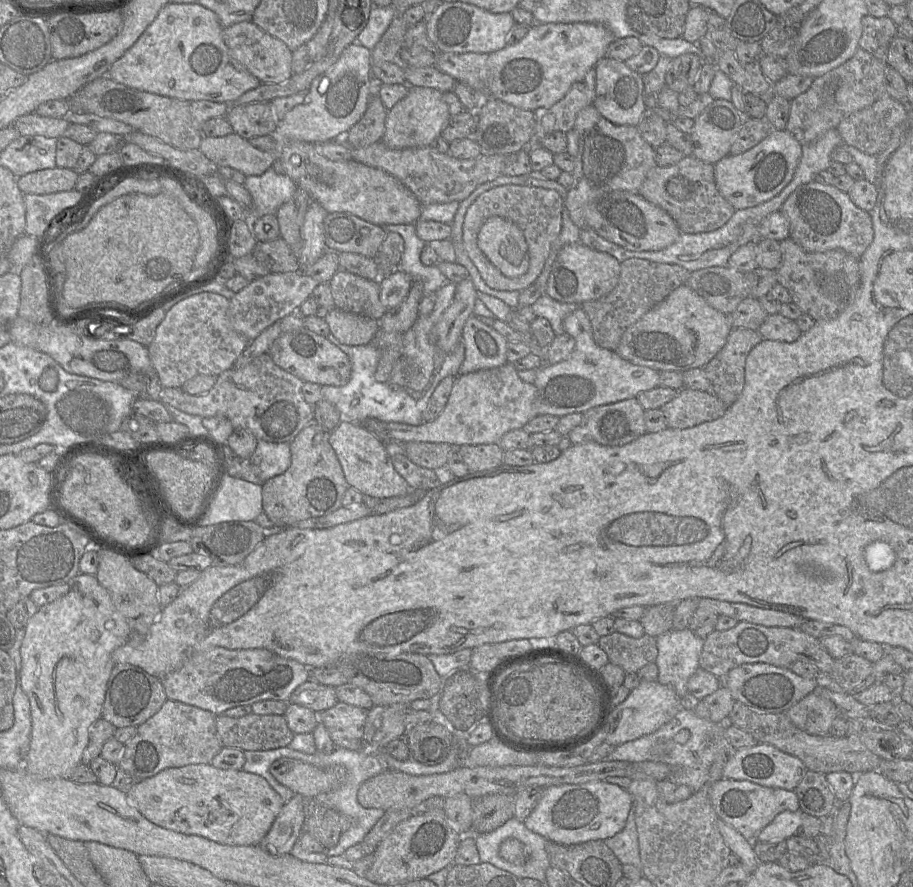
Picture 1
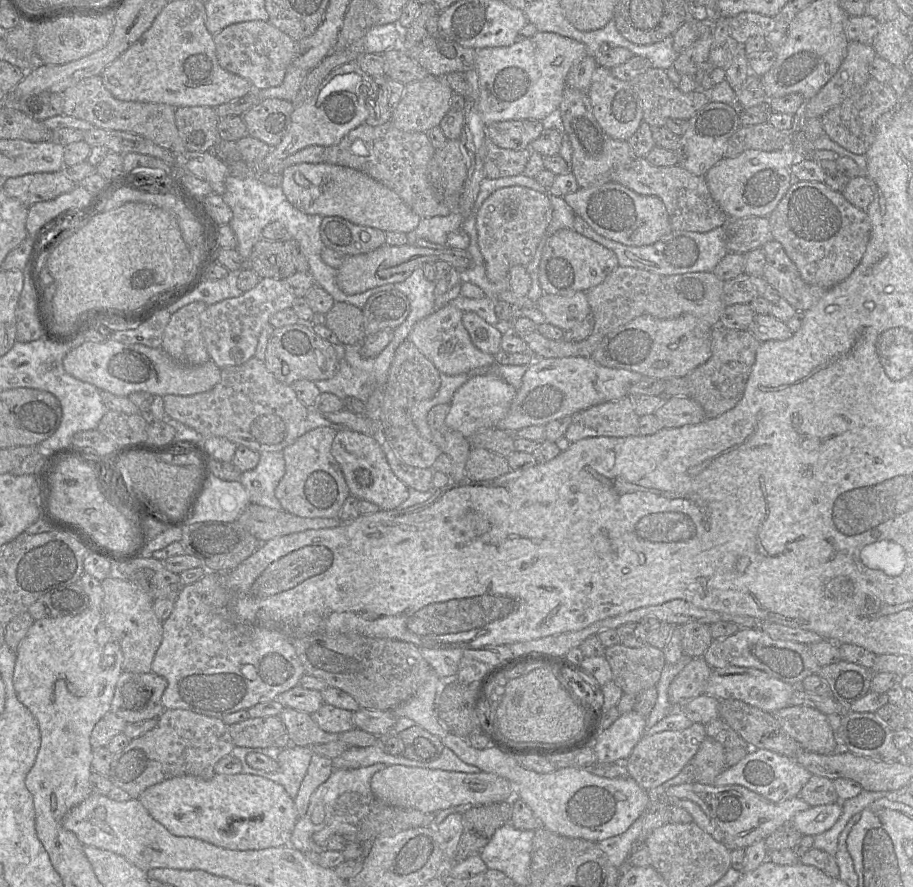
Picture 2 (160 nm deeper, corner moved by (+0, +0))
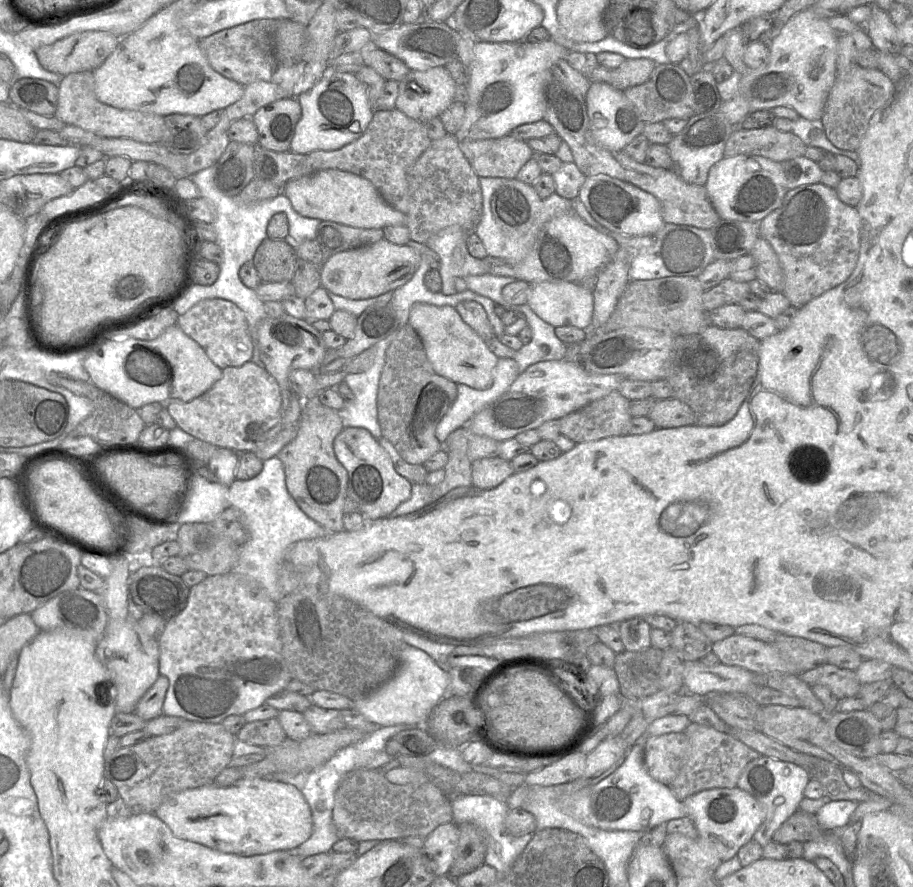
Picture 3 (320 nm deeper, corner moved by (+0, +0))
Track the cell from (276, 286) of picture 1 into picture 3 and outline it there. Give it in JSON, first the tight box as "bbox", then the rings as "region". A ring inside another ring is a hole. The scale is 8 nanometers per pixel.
{"bbox":[177,298,253,369],"region":[[[213,298],[205,299],[179,315],[177,324],[206,352],[208,357],[221,369],[238,367],[252,358],[253,346],[244,312],[233,302]]]}

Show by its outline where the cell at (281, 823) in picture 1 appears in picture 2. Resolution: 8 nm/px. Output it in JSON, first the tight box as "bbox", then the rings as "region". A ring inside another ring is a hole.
{"bbox":[294,753,332,819],"region":[[[312,753],[307,773],[294,798],[298,819],[305,815],[312,794],[329,778],[332,771],[332,759]]]}

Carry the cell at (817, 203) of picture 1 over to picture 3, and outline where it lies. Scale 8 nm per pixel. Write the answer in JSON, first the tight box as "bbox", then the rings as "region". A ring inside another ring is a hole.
{"bbox":[759,182,862,308],"region":[[[820,182],[788,190],[779,208],[759,223],[759,235],[776,252],[784,274],[781,293],[791,306],[801,308],[812,299],[843,283],[853,272],[860,251],[862,224],[855,207],[843,203],[836,190]]]}

